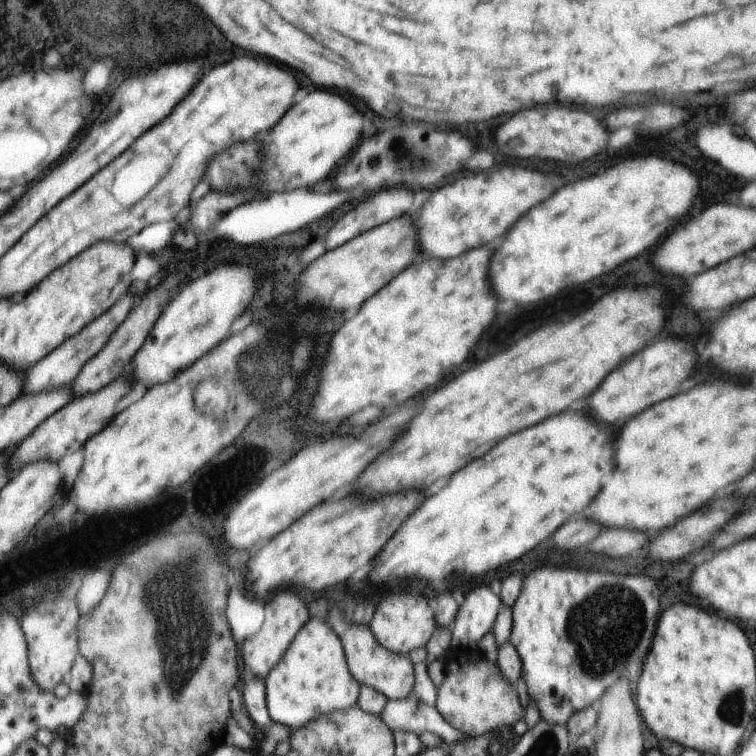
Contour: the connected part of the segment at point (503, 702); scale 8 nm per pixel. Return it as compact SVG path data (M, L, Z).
M478 656L478 658L468 658L466 664L447 664L446 670L448 670L448 674L446 674L442 686L438 687L435 707L450 726L472 737L479 737L494 733L504 727L513 728L525 716L524 704L520 703L516 684L513 685L504 678L497 662L484 660L484 658Z

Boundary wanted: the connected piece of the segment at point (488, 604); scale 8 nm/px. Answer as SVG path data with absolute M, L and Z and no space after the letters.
M478 586L470 590L450 626L451 648L478 649L479 640L493 630L501 606L501 598L490 587Z

